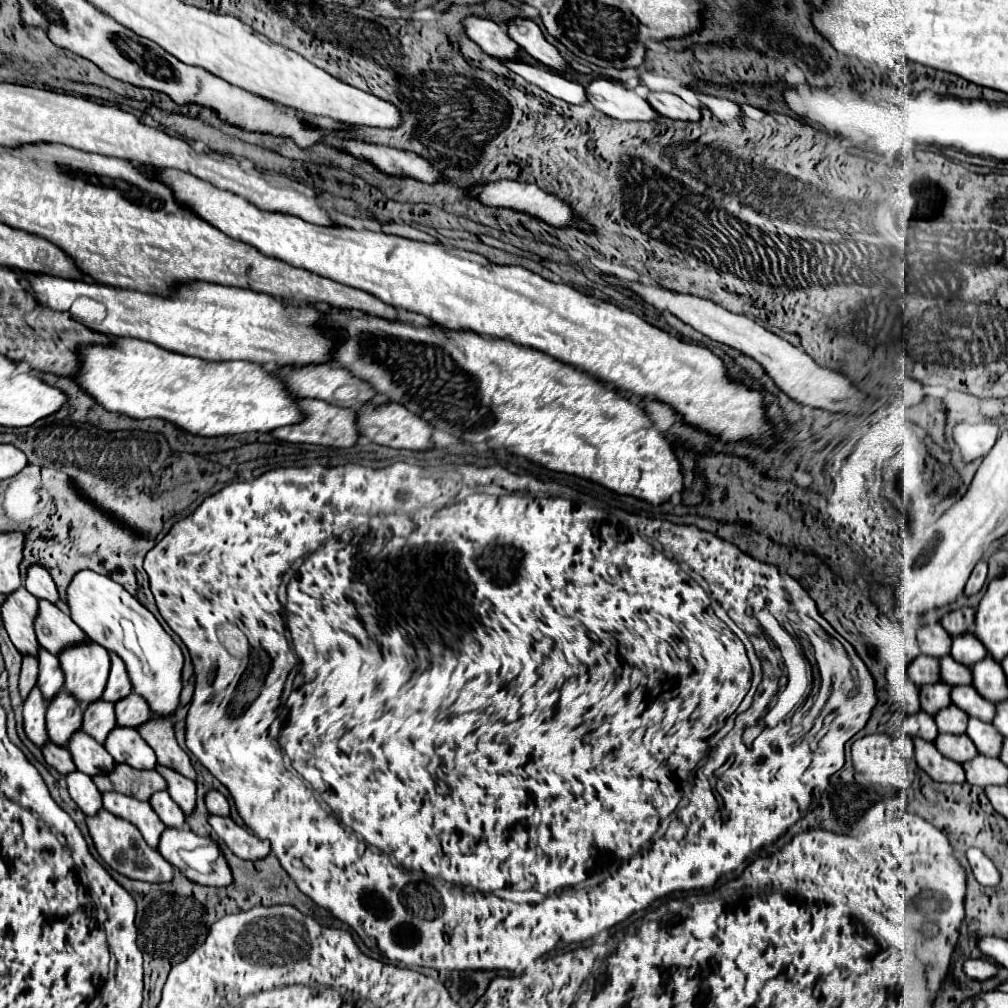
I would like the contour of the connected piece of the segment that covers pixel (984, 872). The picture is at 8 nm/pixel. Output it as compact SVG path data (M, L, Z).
M969 848L967 860L969 860L971 870L973 870L979 884L983 884L983 886L997 886L999 884L999 872L981 848Z

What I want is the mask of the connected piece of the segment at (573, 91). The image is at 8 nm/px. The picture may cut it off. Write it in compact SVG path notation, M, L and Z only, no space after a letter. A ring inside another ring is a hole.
M497 60L497 62L501 66L505 66L507 70L511 70L513 74L519 74L521 78L525 78L529 84L535 84L541 90L549 92L555 98L561 98L569 104L585 104L587 102L583 86L573 82L573 80L567 80L567 78L553 74L553 72L547 72L543 68L529 66L529 64L519 62L519 60Z

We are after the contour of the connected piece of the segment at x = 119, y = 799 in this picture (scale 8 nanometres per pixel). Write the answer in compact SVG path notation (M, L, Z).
M105 792L103 794L103 808L109 810L111 814L115 814L119 818L125 818L131 824L135 824L141 830L145 842L151 848L157 848L159 836L165 830L165 824L153 812L149 802L139 802L135 798L123 796L119 792Z

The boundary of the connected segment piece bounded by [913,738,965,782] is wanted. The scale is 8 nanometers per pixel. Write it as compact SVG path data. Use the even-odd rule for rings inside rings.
M913 738L915 742L915 760L921 770L925 770L937 782L965 782L965 772L959 762L943 758L933 742Z

